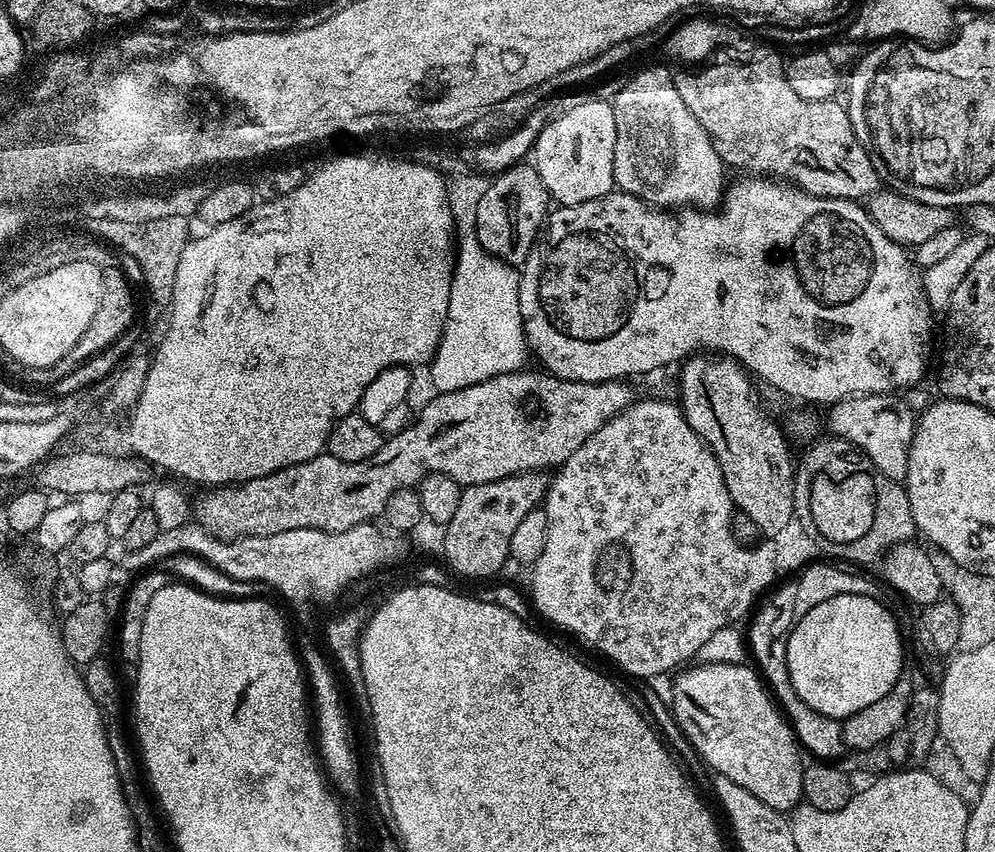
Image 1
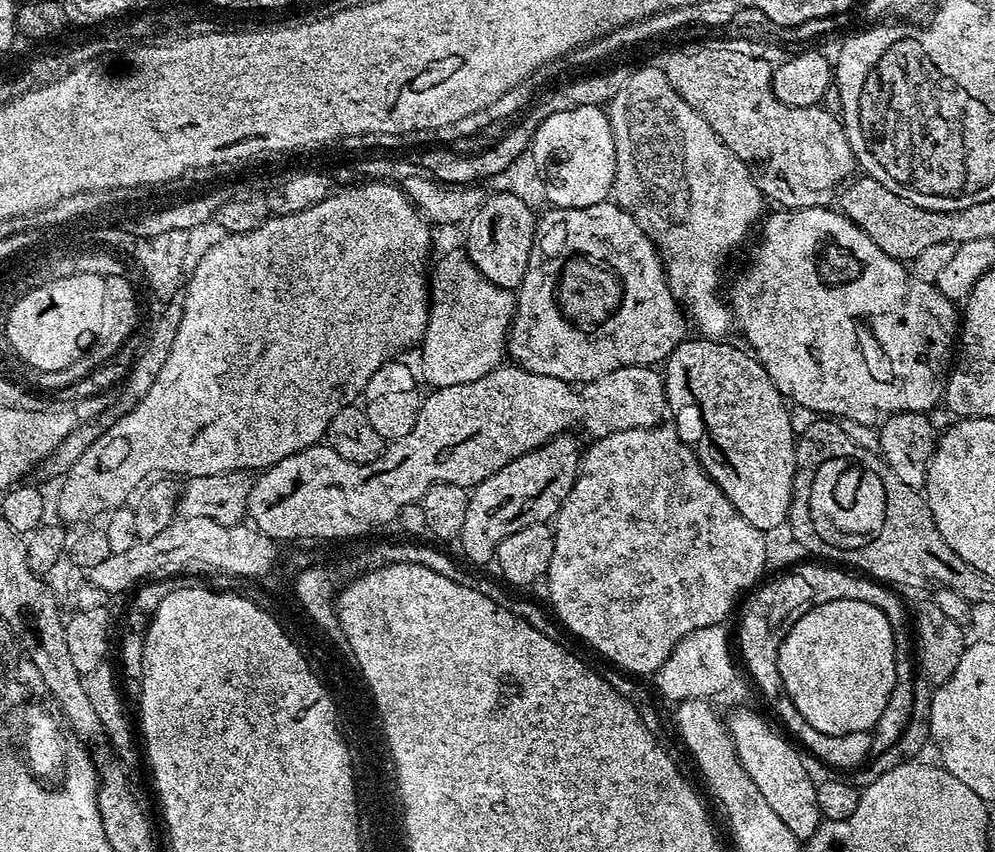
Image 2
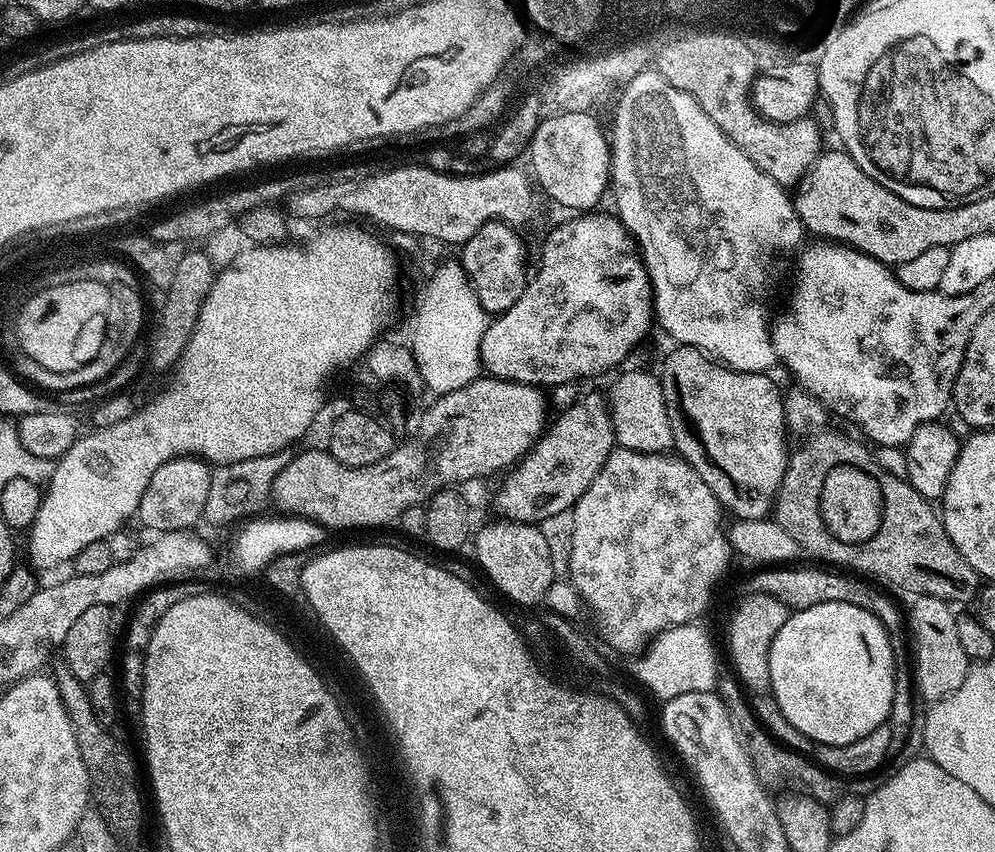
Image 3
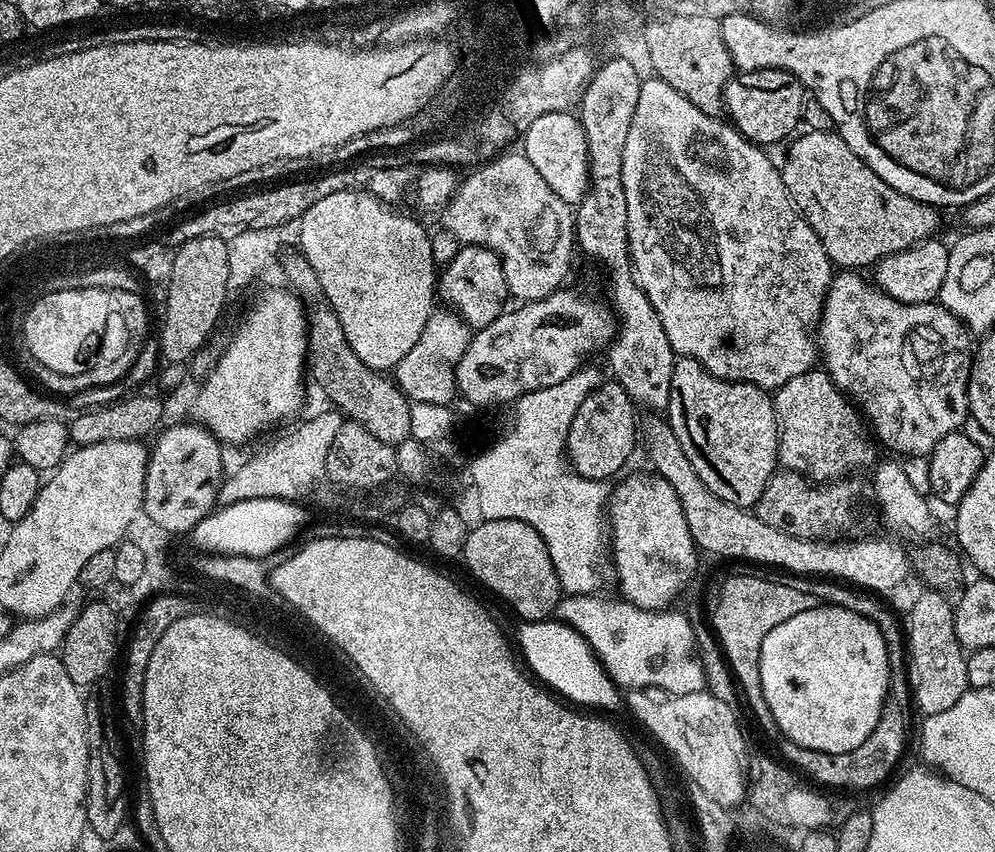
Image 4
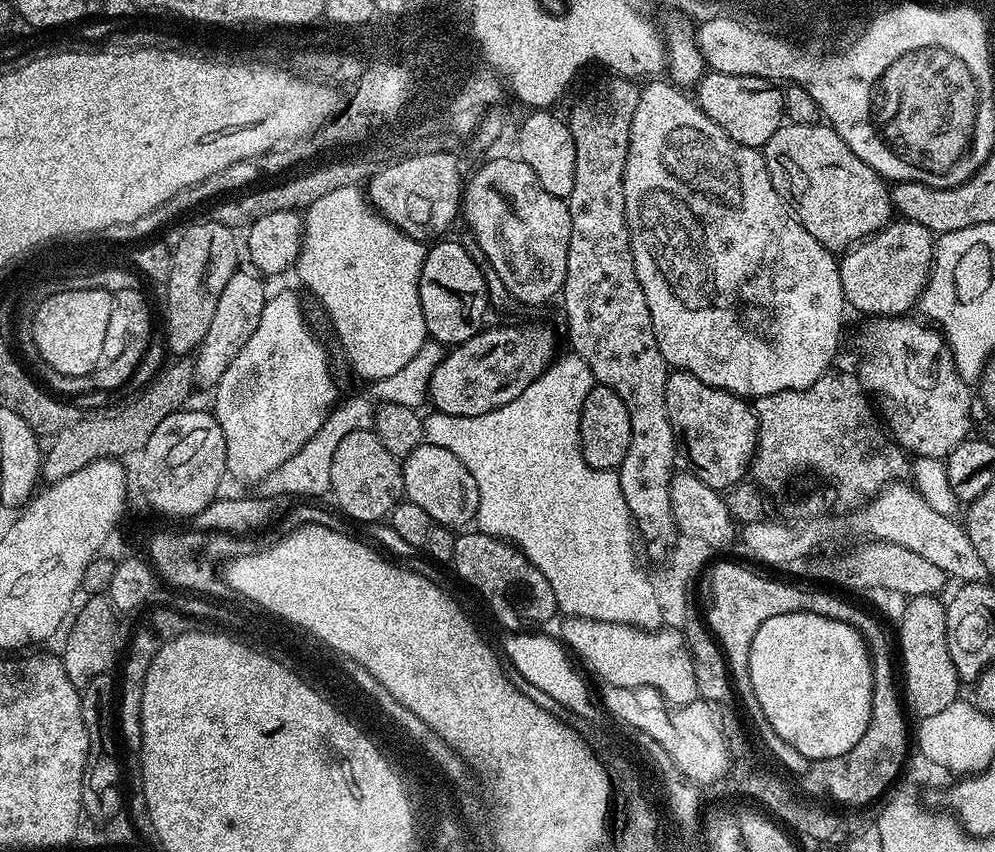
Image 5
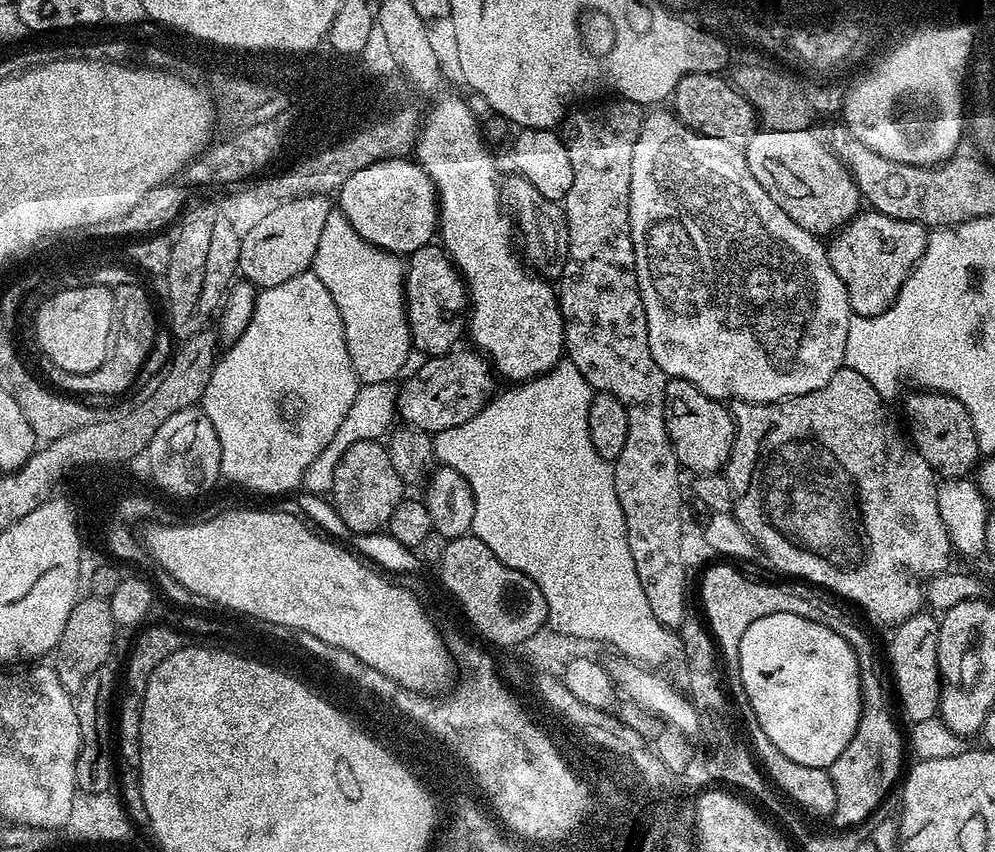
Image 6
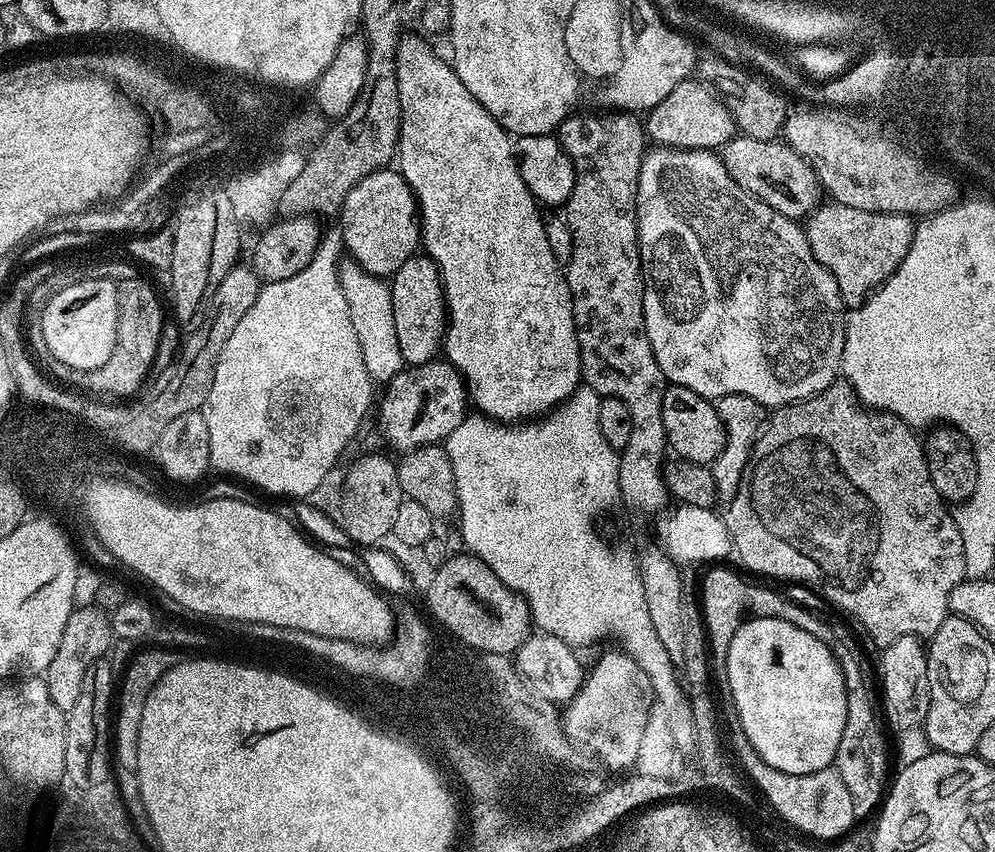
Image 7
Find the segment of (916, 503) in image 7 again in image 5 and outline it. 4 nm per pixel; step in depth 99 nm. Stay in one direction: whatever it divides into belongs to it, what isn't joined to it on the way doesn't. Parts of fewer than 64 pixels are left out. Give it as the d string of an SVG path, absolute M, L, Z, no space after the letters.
M836 371L825 372L818 382L805 388L761 396L755 401L756 455L752 457L750 476L765 493L787 492L800 504L810 502L824 506L825 513L845 514L861 508L889 484L907 481L910 456L892 439L881 417L872 413L873 401L864 391L861 377Z

